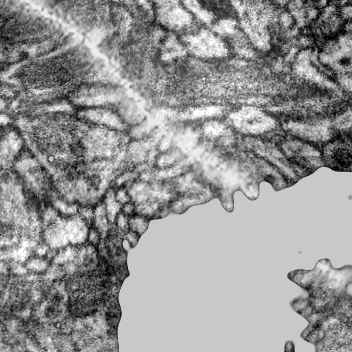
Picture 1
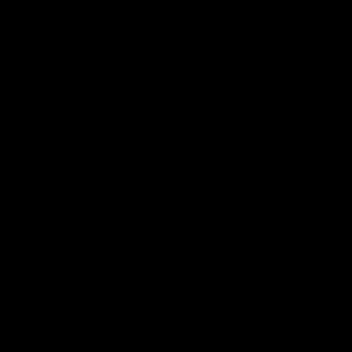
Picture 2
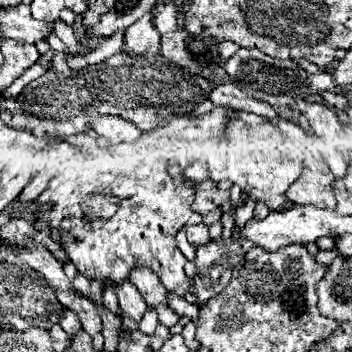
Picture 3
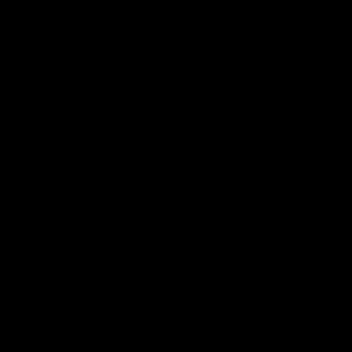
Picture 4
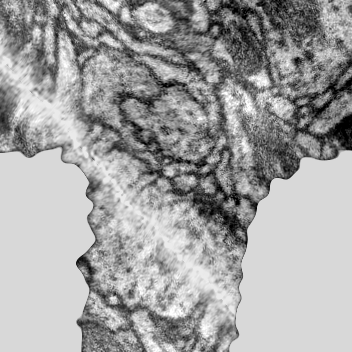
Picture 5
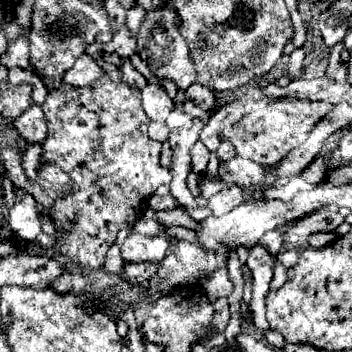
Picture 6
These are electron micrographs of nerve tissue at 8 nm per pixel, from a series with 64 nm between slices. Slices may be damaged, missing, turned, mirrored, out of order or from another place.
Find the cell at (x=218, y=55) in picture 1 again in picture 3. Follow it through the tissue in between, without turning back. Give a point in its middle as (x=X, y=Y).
(x=141, y=40)

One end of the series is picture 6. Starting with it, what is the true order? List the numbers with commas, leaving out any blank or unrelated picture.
6, 5, 3, 1

